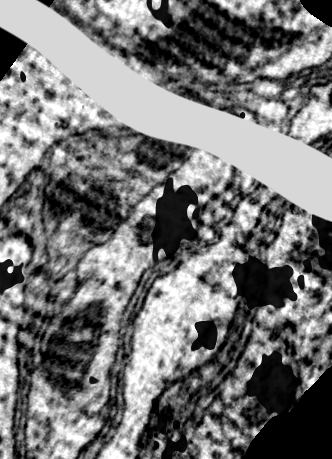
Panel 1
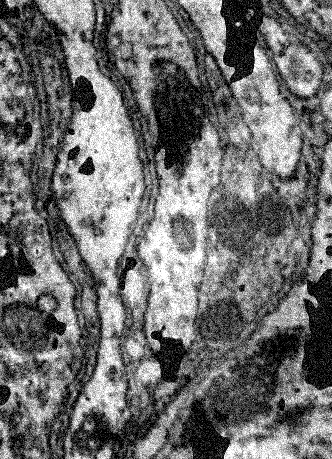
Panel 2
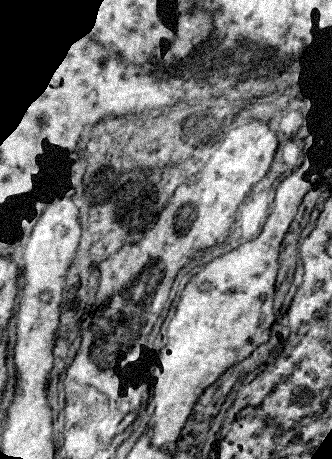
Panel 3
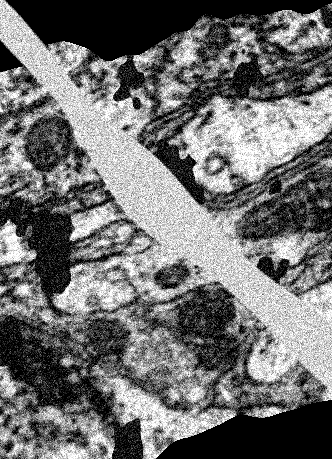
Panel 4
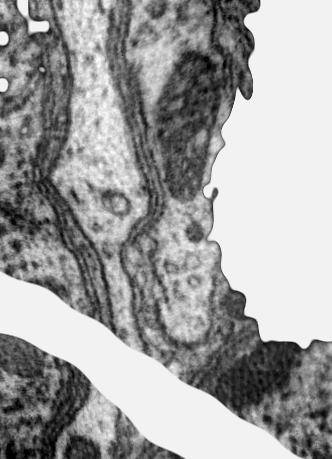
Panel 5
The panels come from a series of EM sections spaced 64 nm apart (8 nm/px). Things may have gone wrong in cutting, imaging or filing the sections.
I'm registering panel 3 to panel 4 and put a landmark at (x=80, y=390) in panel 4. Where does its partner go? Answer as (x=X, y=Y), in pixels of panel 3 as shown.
(x=187, y=66)

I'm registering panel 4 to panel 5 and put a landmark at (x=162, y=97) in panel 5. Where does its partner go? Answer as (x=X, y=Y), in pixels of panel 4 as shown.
(x=322, y=173)

